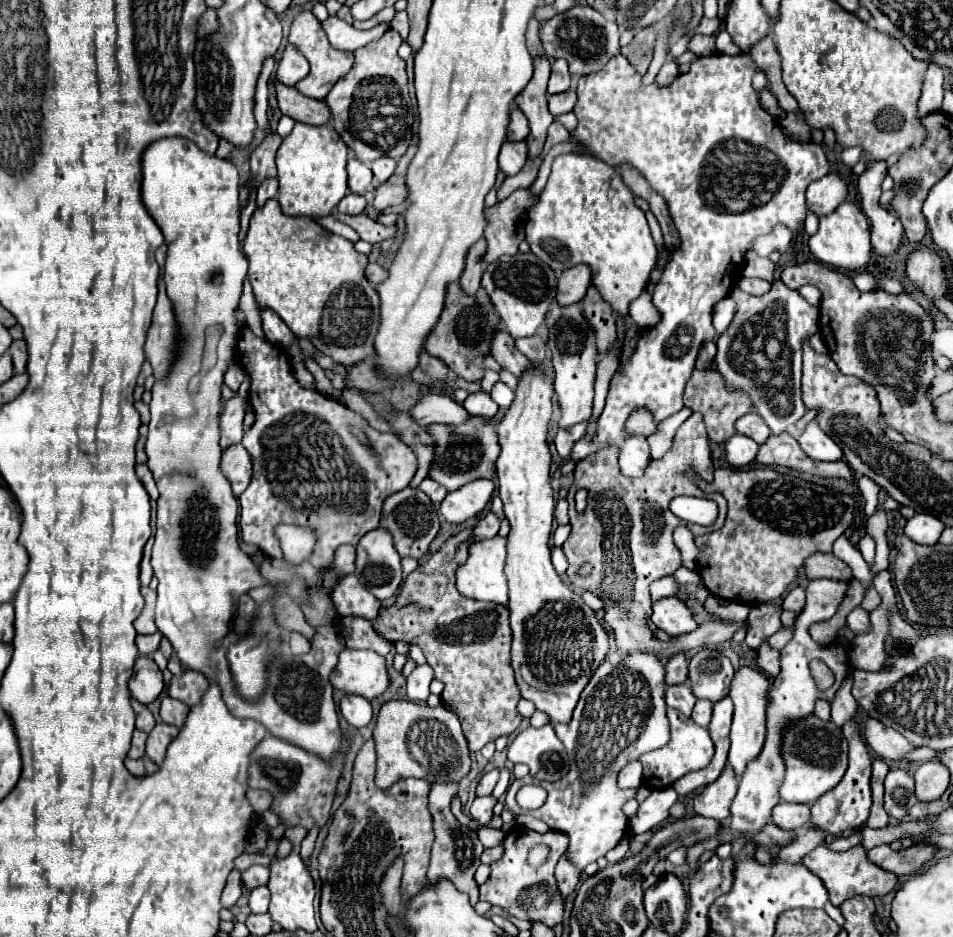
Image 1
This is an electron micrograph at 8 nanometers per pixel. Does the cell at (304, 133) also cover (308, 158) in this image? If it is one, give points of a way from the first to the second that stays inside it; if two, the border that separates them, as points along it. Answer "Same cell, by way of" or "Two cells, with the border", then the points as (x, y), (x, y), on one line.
Same cell, by way of (313, 138)

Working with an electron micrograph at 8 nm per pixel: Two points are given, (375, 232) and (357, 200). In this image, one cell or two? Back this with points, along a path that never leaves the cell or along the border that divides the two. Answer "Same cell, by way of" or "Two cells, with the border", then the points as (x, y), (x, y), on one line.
Two cells, with the border (335, 210), (338, 210), (339, 214), (351, 216), (358, 216), (363, 213)

